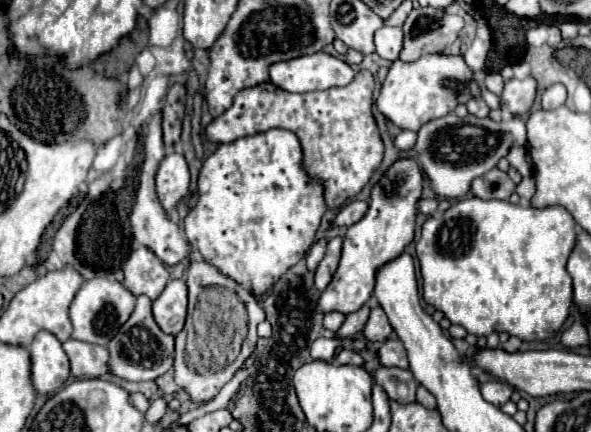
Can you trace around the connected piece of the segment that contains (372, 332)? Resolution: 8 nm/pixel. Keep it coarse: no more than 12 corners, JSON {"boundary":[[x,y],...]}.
{"boundary":[[378,306],[370,312],[364,336],[384,342],[392,334],[386,312]]}

